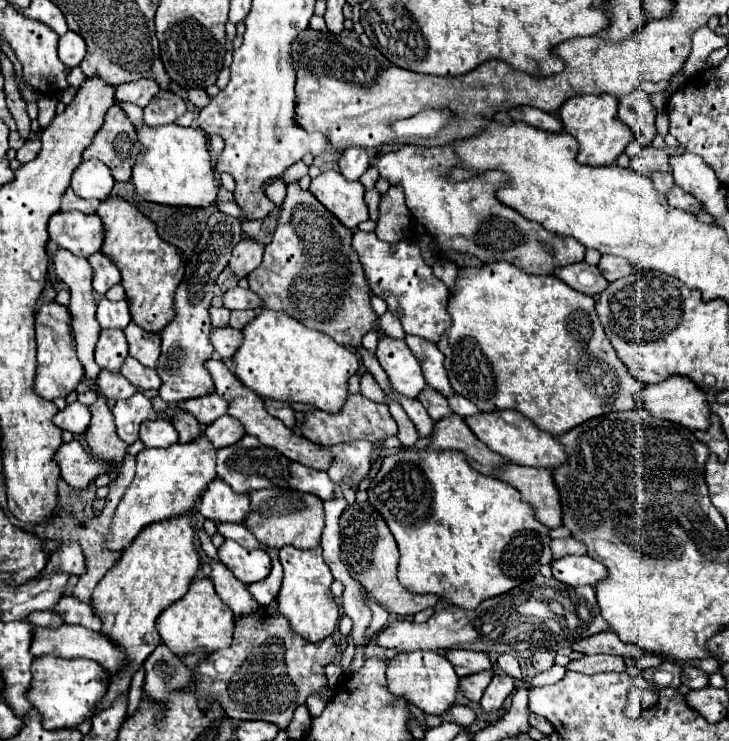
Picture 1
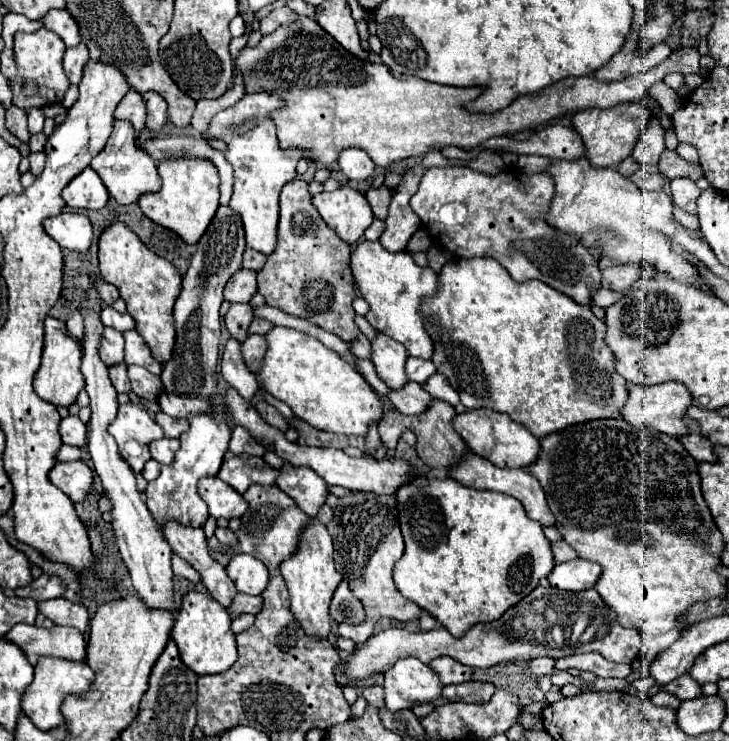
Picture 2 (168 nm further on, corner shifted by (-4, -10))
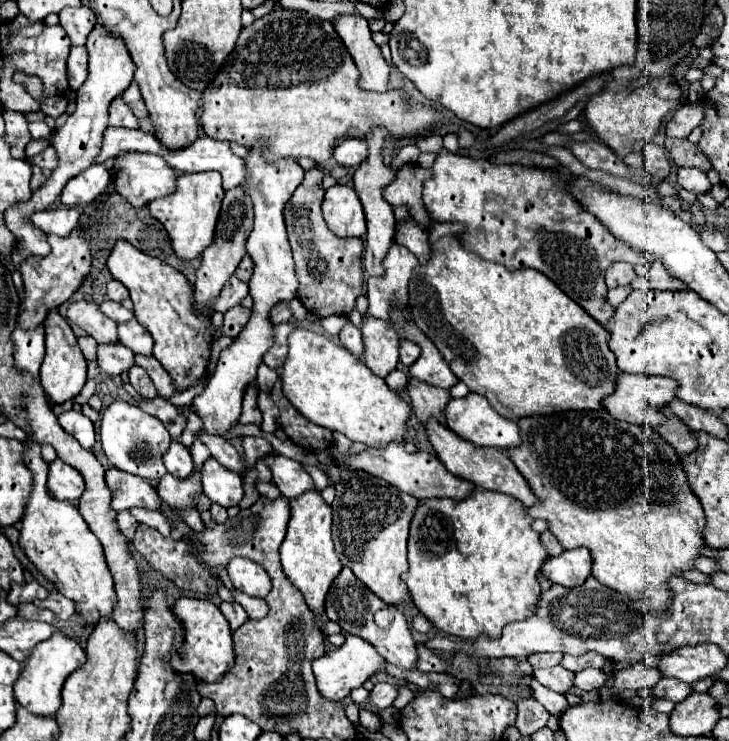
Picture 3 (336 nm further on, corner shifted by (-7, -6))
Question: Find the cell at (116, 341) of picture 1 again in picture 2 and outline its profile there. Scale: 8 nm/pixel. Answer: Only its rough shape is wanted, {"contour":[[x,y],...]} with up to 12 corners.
{"contour":[[104,328],[100,358],[106,366],[124,362],[124,338]]}

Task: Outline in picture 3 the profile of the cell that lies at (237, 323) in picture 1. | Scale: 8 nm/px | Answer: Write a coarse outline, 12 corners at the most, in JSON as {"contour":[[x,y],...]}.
{"contour":[[277,304],[271,310],[271,322],[291,322],[289,306]]}

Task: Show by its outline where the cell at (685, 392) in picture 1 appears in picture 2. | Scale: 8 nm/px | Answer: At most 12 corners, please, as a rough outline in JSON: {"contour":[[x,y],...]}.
{"contour":[[678,382],[628,388],[622,416],[636,428],[688,434],[692,404]]}

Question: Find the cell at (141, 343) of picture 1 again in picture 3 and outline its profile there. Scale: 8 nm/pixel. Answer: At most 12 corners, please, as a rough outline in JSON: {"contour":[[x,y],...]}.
{"contour":[[135,318],[119,324],[119,342],[153,352],[151,334]]}

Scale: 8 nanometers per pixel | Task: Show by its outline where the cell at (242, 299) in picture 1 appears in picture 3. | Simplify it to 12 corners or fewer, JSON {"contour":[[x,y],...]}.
{"contour":[[233,306],[223,314],[223,334],[237,338],[251,310]]}

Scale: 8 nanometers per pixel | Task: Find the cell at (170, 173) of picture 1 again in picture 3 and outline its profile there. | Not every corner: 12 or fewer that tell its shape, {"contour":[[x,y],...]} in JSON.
{"contour":[[219,172],[183,174],[151,202],[171,248],[191,262],[215,238]]}

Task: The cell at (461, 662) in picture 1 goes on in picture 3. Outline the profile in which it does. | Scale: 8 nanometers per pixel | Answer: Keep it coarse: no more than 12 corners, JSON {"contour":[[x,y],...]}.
{"contour":[[417,644],[417,668],[443,672],[445,662],[425,644]]}

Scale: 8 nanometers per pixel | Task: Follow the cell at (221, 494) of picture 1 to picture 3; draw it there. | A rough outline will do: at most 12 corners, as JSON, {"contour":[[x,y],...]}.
{"contour":[[209,458],[201,470],[203,492],[223,508],[243,498],[243,480]]}

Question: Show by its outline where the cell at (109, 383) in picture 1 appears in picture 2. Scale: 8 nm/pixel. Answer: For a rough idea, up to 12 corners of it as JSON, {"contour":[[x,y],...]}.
{"contour":[[126,364],[110,366],[108,374],[118,394],[128,394]]}

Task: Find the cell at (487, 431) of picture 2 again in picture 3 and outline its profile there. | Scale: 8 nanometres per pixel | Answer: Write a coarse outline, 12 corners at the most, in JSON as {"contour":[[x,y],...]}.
{"contour":[[481,394],[451,398],[447,426],[475,446],[519,446],[515,422]]}

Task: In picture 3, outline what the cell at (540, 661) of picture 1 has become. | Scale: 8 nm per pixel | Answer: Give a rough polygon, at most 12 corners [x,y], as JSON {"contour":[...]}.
{"contour":[[561,652],[533,654],[527,662],[533,668],[557,666],[561,662]]}

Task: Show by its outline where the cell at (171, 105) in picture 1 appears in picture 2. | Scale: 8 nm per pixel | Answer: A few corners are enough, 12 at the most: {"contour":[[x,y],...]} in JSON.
{"contour":[[144,92],[146,128],[160,132],[168,122],[166,100]]}

